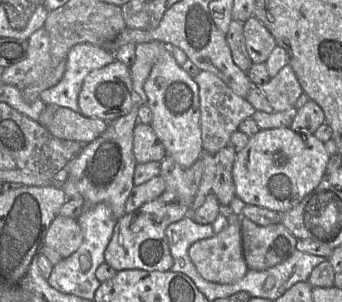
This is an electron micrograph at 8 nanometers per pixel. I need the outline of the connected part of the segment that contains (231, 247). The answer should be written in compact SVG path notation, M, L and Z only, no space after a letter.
M228 223L219 233L194 242L188 255L201 277L209 282L233 284L248 272L239 223Z

